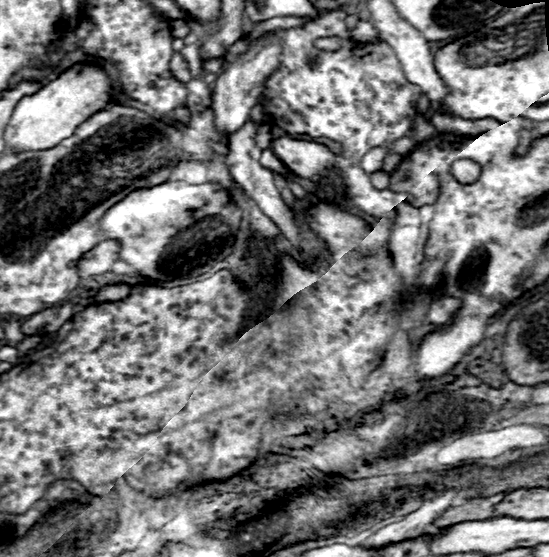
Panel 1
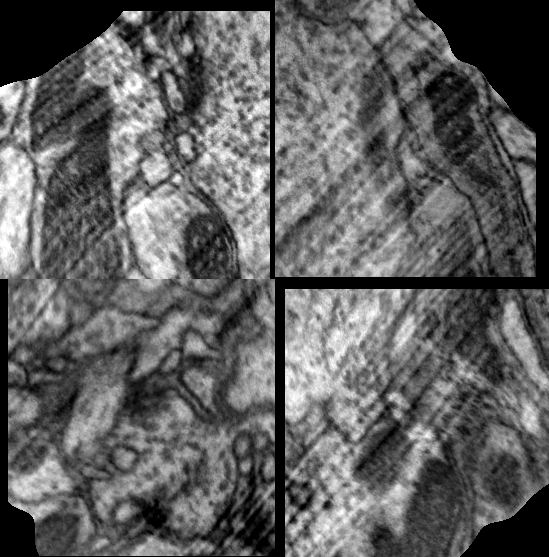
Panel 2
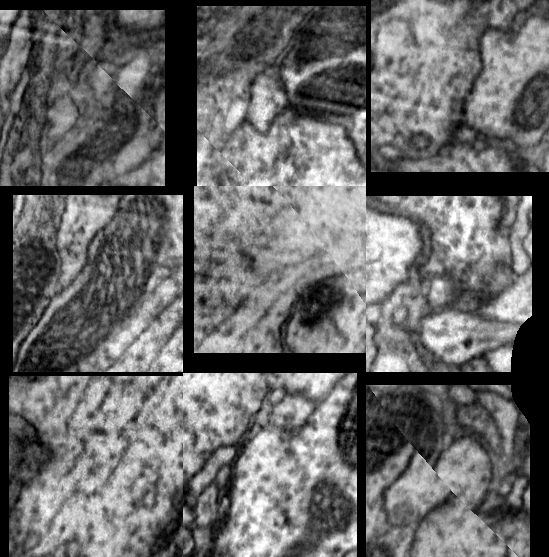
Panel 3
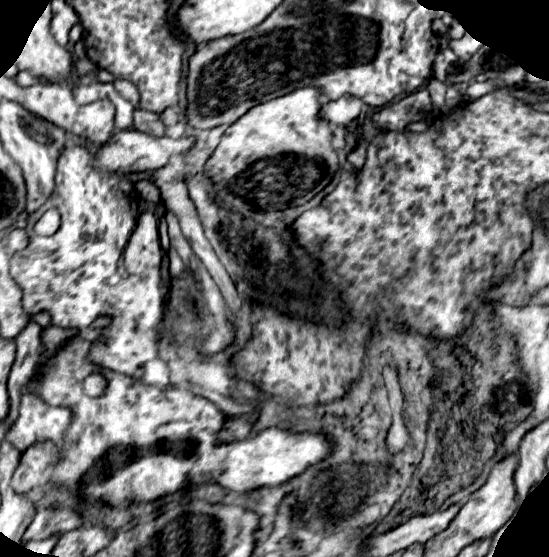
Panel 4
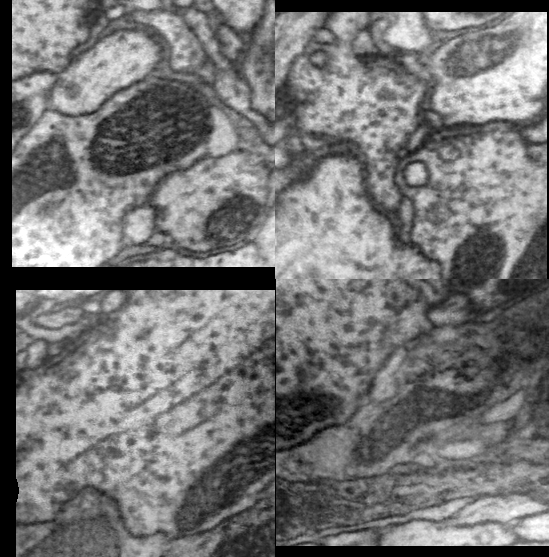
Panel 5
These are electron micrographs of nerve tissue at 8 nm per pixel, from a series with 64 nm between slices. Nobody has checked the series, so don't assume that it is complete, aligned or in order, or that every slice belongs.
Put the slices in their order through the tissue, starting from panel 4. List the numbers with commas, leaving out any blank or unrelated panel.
4, 1, 2, 5, 3

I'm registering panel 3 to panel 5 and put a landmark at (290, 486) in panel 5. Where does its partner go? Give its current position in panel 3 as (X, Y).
(61, 244)

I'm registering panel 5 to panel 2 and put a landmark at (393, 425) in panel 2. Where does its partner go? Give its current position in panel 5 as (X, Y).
(452, 291)

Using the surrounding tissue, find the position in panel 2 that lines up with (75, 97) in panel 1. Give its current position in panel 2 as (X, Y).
(5, 211)

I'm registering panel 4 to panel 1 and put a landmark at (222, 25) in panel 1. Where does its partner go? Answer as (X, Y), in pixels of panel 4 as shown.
(75, 107)

